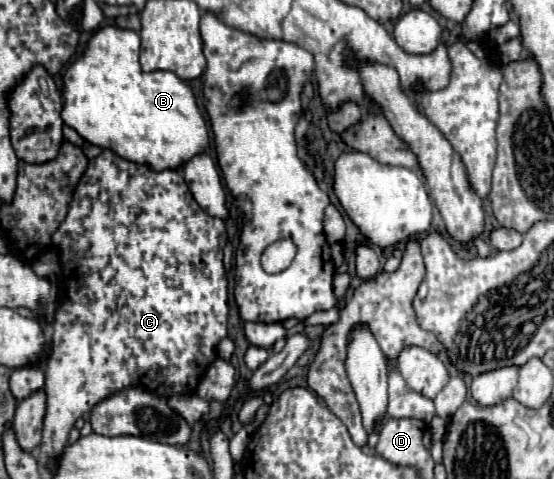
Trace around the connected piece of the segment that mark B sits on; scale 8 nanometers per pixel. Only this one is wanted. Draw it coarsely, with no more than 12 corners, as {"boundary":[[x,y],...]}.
{"boundary":[[104,26],[64,74],[62,120],[152,170],[208,148],[192,90]]}

